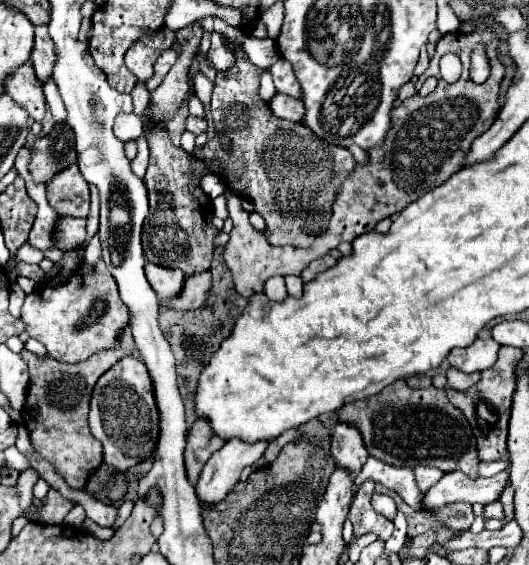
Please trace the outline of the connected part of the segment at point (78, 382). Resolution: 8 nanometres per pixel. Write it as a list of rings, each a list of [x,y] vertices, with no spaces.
[[[129,326],[127,330],[123,330],[123,342],[119,342],[119,350],[109,350],[107,354],[93,354],[87,362],[79,362],[71,366],[55,362],[49,356],[39,360],[27,350],[21,352],[29,364],[29,388],[27,388],[25,408],[23,408],[23,420],[27,426],[31,444],[45,460],[49,460],[59,470],[65,482],[77,490],[83,490],[87,480],[103,464],[99,440],[91,436],[89,424],[87,424],[93,386],[105,370],[109,370],[111,366],[117,364],[117,360],[133,352],[135,352],[135,344],[133,344]]]

